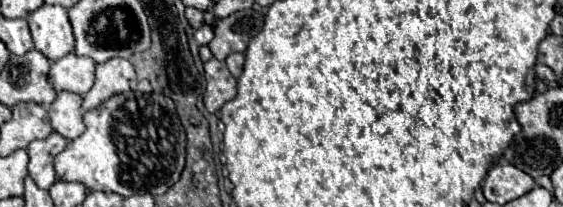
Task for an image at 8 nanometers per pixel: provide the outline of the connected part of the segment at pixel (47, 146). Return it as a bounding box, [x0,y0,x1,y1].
[28,133,68,189]

